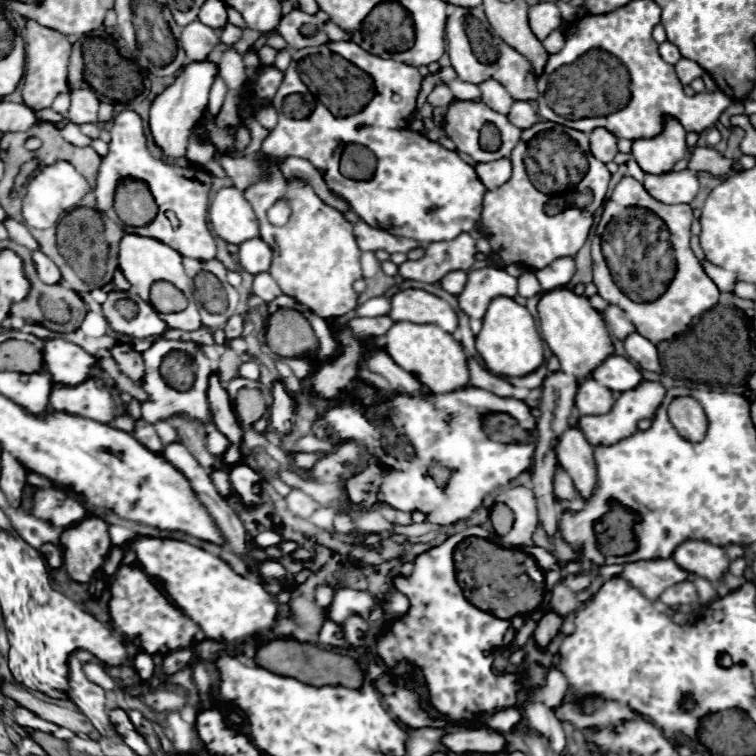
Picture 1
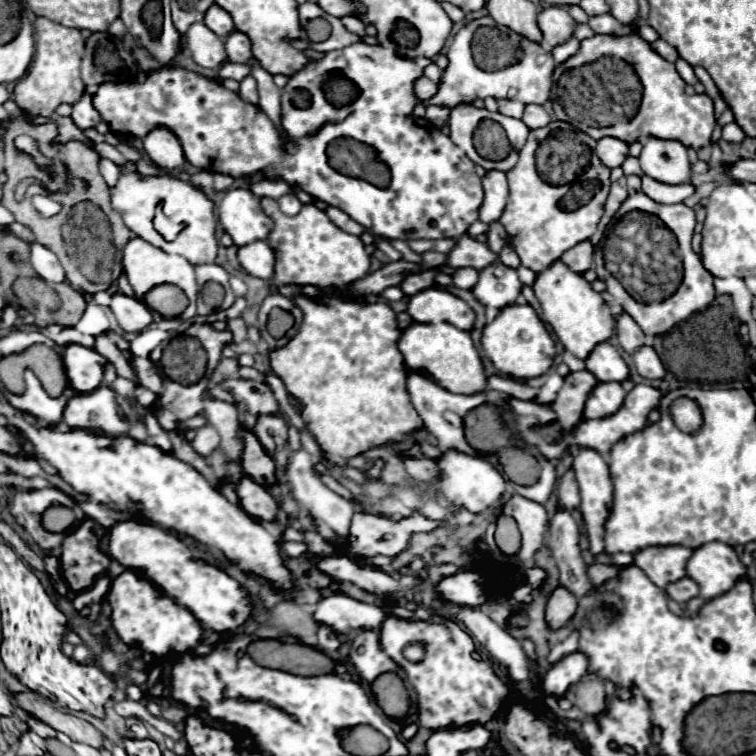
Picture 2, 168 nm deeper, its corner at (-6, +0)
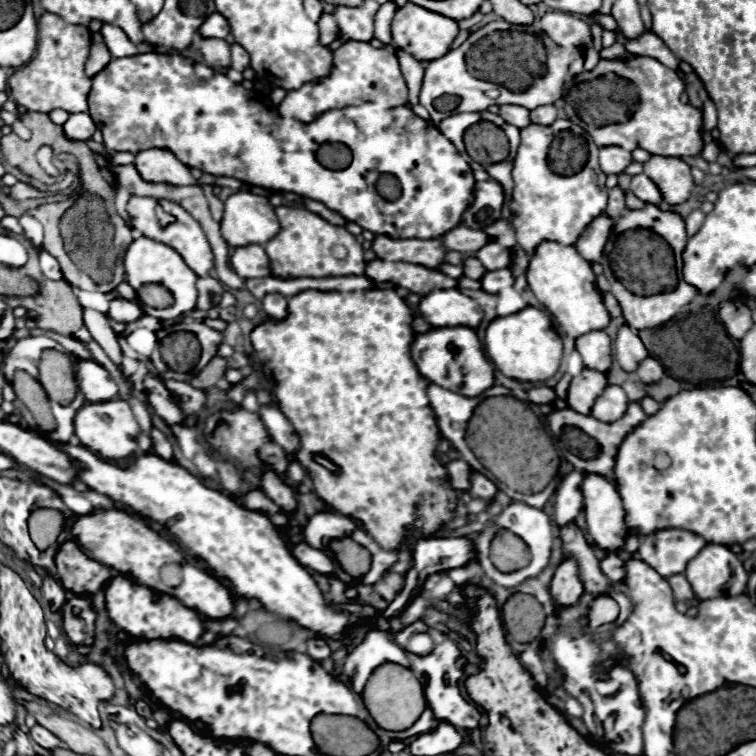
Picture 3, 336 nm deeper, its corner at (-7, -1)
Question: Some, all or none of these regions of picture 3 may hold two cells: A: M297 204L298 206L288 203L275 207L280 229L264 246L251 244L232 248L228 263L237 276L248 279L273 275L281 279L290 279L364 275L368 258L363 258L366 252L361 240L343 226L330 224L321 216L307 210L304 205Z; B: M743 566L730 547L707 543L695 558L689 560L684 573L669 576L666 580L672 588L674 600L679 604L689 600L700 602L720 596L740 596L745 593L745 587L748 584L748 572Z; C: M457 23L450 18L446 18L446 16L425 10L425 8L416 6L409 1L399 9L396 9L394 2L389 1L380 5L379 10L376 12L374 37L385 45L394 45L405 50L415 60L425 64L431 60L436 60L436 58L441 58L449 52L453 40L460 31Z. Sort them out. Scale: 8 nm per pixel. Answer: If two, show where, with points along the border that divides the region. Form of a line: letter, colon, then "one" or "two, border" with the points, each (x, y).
A: two, border (264, 246), (268, 260), (271, 274)
B: two, border (684, 572), (690, 586), (696, 599)
C: two, border (396, 9), (391, 20), (392, 44)

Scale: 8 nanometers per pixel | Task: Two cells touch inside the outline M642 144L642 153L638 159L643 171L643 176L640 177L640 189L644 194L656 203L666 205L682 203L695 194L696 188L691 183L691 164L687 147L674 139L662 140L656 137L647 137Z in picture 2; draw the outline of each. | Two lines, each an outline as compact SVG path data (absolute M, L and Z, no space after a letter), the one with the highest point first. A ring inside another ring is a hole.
M647 137L642 144L642 153L638 159L643 175L670 185L691 180L687 147L680 141Z
M643 175L640 177L640 189L648 197L652 198L656 203L663 203L666 205L673 205L682 203L688 197L695 194L696 188L691 180L686 183L679 183L678 185L670 185L669 183L662 183Z

